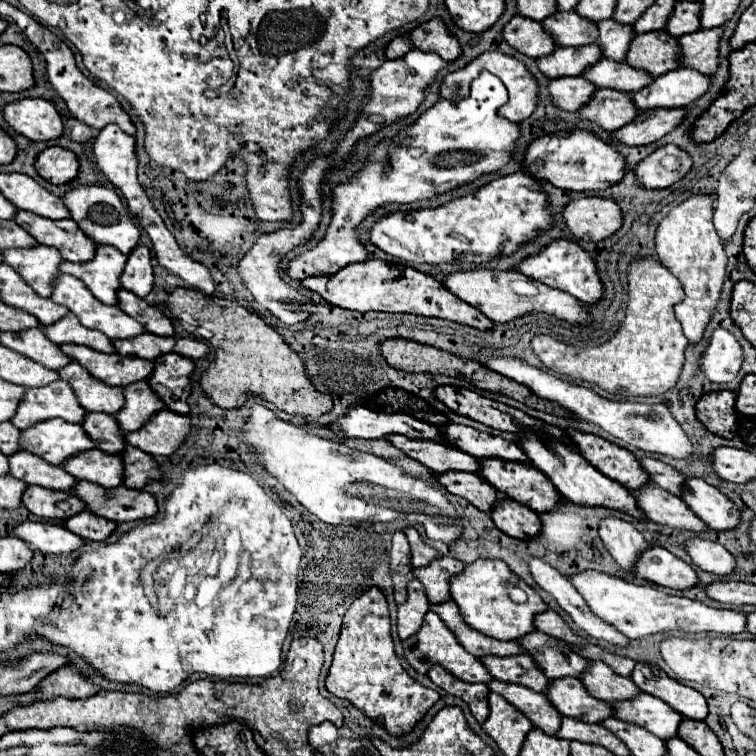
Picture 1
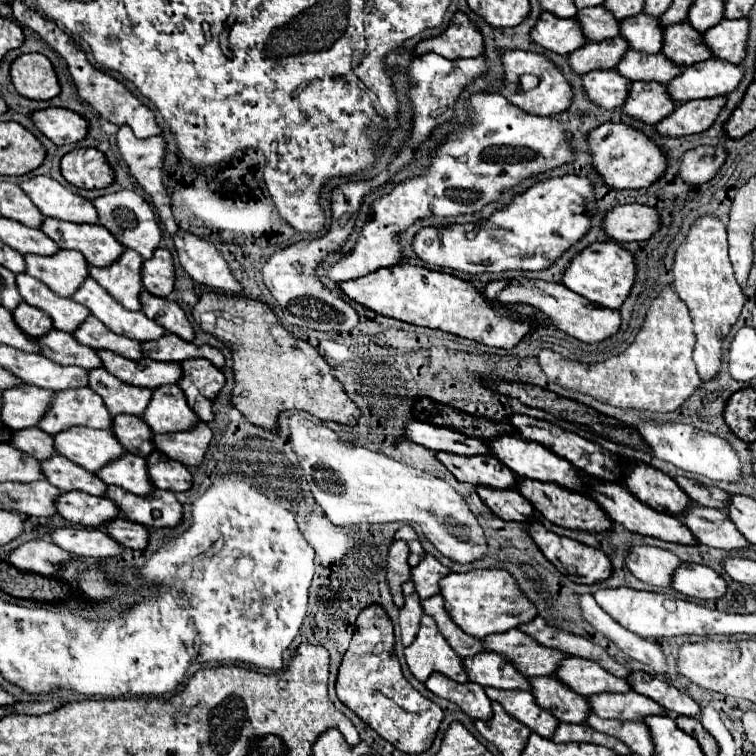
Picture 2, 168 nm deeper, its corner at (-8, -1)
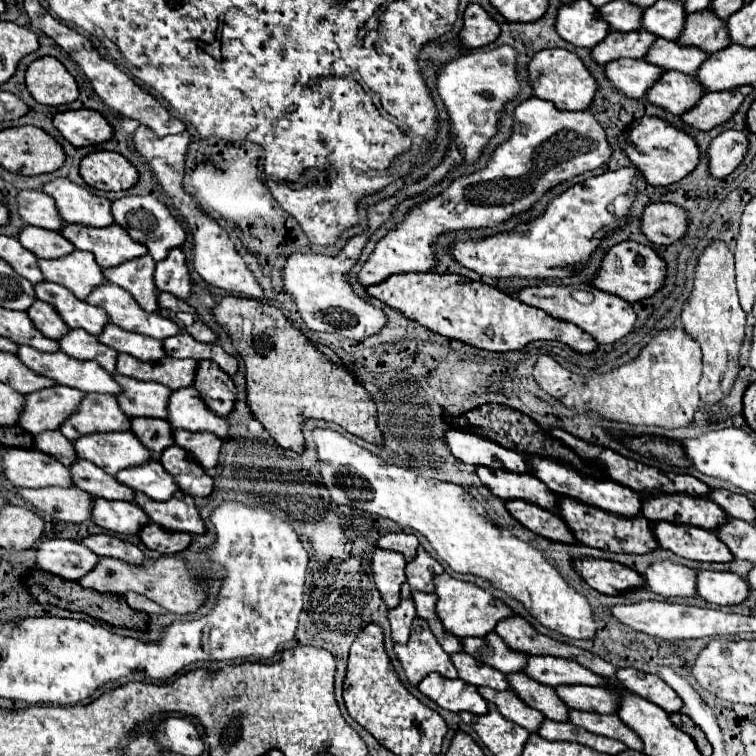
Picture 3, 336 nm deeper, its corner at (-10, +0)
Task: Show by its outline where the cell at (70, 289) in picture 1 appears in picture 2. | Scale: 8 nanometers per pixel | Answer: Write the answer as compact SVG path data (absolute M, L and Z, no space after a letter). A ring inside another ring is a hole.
M92 277L82 283L72 299L86 305L94 317L98 317L110 331L118 335L126 335L138 341L152 341L166 333L162 325L148 319L142 311L128 311L120 303L116 303L116 299Z

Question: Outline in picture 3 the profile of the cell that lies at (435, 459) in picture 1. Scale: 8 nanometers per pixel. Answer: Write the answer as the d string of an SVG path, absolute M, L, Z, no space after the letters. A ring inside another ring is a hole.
M476 466L476 476L484 486L490 488L502 500L526 500L542 506L544 510L554 510L556 494L548 490L540 480L532 478L532 474L518 474L510 470L494 470L488 466Z

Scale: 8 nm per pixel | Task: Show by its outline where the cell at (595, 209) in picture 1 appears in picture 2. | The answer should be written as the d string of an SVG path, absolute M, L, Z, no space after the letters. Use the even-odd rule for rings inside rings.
M620 205L606 213L604 231L620 243L628 241L646 241L660 227L660 211L646 205Z

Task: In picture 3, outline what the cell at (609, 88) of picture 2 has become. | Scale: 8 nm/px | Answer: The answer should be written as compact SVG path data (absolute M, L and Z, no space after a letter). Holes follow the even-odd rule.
M620 58L606 64L606 78L612 88L628 98L642 98L648 86L652 86L662 72L664 70L656 70L656 66L648 66L648 62L630 58Z

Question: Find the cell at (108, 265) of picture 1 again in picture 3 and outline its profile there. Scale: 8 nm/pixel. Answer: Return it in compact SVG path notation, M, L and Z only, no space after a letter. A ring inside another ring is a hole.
M146 254L142 258L128 260L120 266L106 268L104 278L124 288L126 292L130 292L142 310L156 312L158 310L158 304L156 304L158 290L154 284L154 266L156 262Z

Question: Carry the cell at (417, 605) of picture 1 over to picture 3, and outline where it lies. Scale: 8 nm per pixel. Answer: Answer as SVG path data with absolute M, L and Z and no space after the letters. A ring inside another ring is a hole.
M408 582L402 584L402 602L388 612L388 618L390 618L394 642L396 644L408 642L412 620L416 618L416 608L414 608L414 602L412 602L412 590L410 590Z

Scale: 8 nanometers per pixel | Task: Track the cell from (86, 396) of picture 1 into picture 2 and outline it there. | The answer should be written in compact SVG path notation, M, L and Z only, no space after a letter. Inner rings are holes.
M104 367L88 371L90 375L90 387L104 399L108 411L112 417L130 413L130 415L142 415L146 403L150 403L150 389L142 389L136 385L128 385L114 375L110 375Z

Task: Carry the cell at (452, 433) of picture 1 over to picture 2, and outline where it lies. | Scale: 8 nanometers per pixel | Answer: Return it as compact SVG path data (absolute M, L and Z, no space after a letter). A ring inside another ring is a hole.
M502 435L502 437L496 437L492 441L488 441L488 445L492 447L492 453L494 457L498 457L504 465L508 465L518 477L524 477L524 479L538 479L538 481L544 481L544 483L560 483L560 487L566 487L570 491L580 491L582 493L582 487L578 487L578 479L582 479L582 473L566 459L554 455L548 447L542 447L534 441L526 441L526 439L520 439L520 437L512 437L512 435Z

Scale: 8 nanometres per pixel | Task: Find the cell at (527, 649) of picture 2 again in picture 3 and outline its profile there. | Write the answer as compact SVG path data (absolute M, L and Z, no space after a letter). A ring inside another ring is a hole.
M490 632L482 638L464 638L462 644L464 644L464 652L474 656L478 662L484 662L504 674L522 672L530 658L524 652L510 650L496 632Z

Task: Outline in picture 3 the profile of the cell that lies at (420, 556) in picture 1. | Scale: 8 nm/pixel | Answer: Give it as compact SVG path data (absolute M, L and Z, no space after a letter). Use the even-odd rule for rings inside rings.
M390 532L386 536L382 536L376 544L378 548L386 548L386 550L396 550L402 552L406 562L412 562L416 556L416 548L418 548L418 538L414 534L406 534L406 532Z

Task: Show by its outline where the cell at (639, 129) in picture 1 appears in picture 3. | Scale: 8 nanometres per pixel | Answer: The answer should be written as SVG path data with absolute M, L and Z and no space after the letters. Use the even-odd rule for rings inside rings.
M740 86L740 90L726 90L724 94L704 94L694 108L682 114L682 122L696 130L712 130L732 118L750 90L752 86Z

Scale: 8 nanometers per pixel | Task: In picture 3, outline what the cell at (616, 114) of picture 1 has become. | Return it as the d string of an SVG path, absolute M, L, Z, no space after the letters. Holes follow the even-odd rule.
M662 74L644 98L654 106L672 112L674 116L680 116L690 110L702 94L704 90L700 90L700 86L696 86L688 74Z

